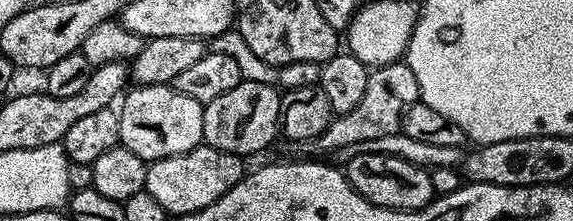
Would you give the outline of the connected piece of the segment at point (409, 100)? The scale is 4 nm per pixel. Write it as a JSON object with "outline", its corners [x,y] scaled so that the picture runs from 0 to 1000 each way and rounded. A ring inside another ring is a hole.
{"outline":[[[693,281],[667,303],[654,303],[642,353],[642,407],[635,407],[635,443],[616,498],[599,525],[585,520],[574,570],[546,633],[546,665],[562,688],[600,679],[607,661],[623,661],[628,643],[642,643],[649,624],[670,624],[677,606],[691,606],[702,570],[702,525],[721,471],[731,466],[726,335],[705,281]]]}

